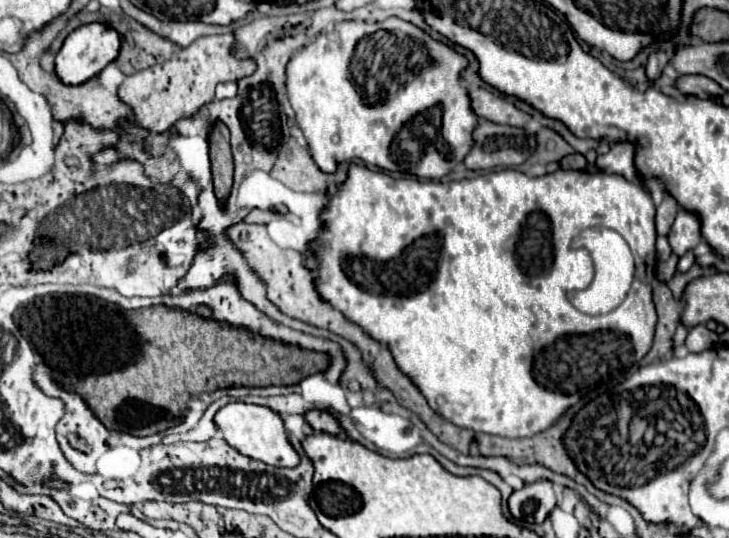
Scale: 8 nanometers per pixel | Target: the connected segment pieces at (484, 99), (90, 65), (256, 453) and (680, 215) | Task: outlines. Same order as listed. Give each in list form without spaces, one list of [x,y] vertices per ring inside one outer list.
[[[483,87],[469,89],[469,95],[471,95],[471,109],[477,113],[477,117],[511,127],[521,127],[529,121],[529,115],[521,113],[509,101],[505,101],[499,95],[493,95]]]
[[[103,23],[81,25],[79,29],[75,29],[67,35],[59,53],[55,55],[55,73],[59,75],[59,79],[65,85],[81,85],[85,81],[93,79],[95,75],[99,75],[105,69],[105,65],[109,65],[111,61],[117,59],[119,45],[121,45],[121,37],[111,27],[107,27]]]
[[[233,401],[221,407],[215,413],[213,421],[217,429],[223,433],[223,439],[227,439],[227,443],[235,447],[235,451],[239,451],[241,455],[247,455],[249,459],[257,459],[273,467],[295,467],[299,463],[299,455],[295,453],[295,449],[289,443],[289,435],[285,431],[283,419],[269,407]]]
[[[683,209],[677,211],[677,217],[673,221],[673,231],[669,229],[669,245],[673,249],[675,255],[683,257],[689,249],[697,247],[701,243],[701,225],[699,225],[699,219]]]

